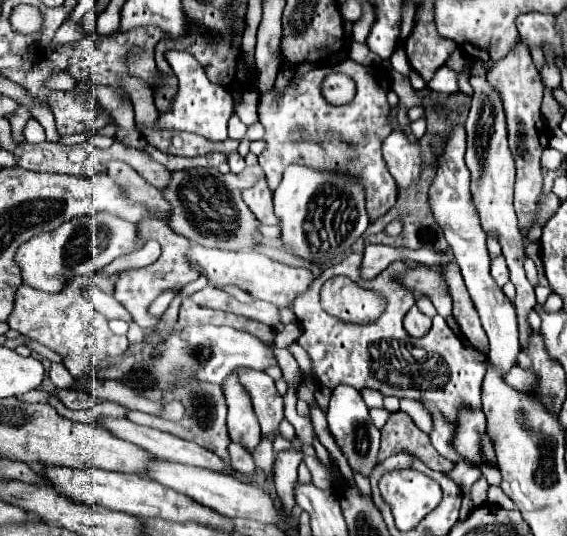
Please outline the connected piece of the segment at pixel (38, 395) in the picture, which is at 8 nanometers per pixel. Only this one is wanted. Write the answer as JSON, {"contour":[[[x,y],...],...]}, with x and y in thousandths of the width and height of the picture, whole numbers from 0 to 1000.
{"contour":[[[55,728],[55,731],[48,731],[48,735],[30,739],[30,746],[41,746],[41,750],[58,754],[58,750],[83,750],[86,739],[90,739],[86,731],[76,731],[76,728]]]}

